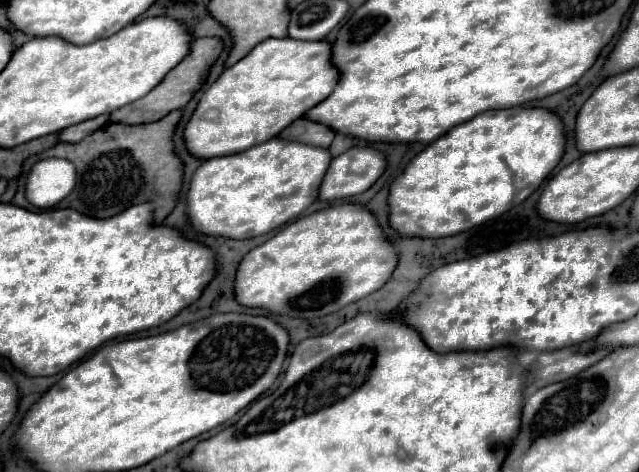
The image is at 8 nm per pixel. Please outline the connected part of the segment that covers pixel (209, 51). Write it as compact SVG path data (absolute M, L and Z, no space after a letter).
M197 38L191 44L191 54L179 64L175 66L175 70L171 70L167 74L167 78L163 78L163 82L159 86L155 86L155 90L151 90L145 98L139 98L119 110L115 110L111 114L111 122L123 122L123 124L145 124L145 122L157 122L161 118L165 118L169 112L183 108L197 90L201 90L201 86L205 84L211 66L215 64L215 60L219 58L219 54L223 52L223 40L221 38Z

